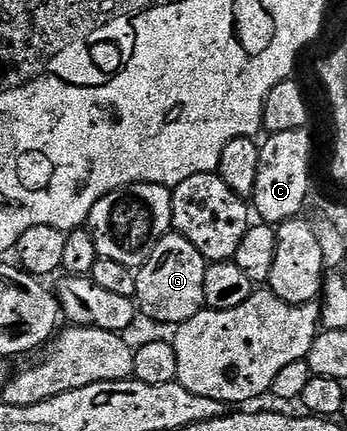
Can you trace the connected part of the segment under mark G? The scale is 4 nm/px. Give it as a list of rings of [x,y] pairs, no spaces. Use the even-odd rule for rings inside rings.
[[[175,231],[166,233],[151,251],[145,264],[136,270],[137,307],[142,318],[150,317],[161,325],[176,327],[201,312],[203,295],[203,275],[206,267],[205,256],[186,237]]]

